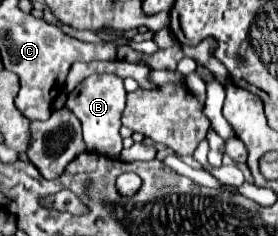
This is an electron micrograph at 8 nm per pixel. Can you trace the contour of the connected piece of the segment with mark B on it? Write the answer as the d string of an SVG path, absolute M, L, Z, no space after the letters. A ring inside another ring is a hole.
M92 74L84 78L78 84L78 96L74 100L66 100L66 108L72 110L82 122L82 132L84 132L84 142L88 146L88 152L102 152L112 158L120 156L122 138L118 130L122 126L120 116L124 104L126 104L126 90L122 78L116 74Z

